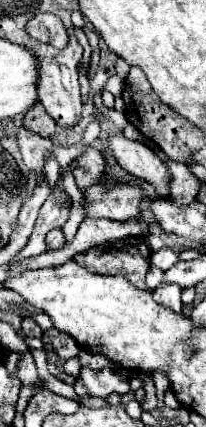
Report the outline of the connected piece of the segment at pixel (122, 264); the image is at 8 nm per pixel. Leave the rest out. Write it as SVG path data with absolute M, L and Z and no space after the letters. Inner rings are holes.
M134 242L134 252L126 252L126 250L114 250L108 246L98 246L98 248L90 248L82 254L76 256L74 262L78 262L80 266L84 266L86 270L94 272L94 274L122 274L126 276L136 288L148 290L144 276L148 272L150 260L140 256L138 252L150 252L148 244L144 242Z

